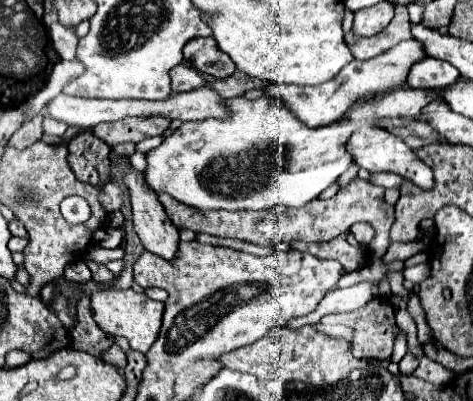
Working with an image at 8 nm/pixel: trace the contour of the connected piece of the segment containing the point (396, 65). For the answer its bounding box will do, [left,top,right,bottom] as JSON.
[264,38,428,128]

